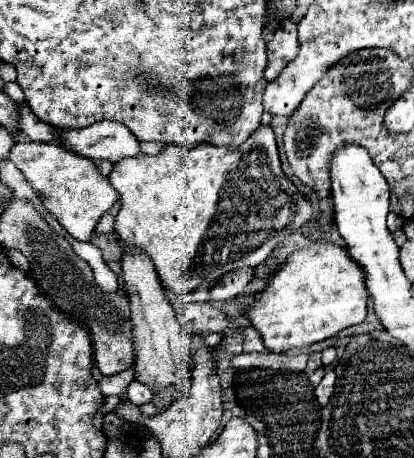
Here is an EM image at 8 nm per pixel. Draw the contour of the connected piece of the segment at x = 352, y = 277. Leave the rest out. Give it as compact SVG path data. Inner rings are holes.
M315 242L297 254L293 254L293 264L291 256L281 264L277 276L271 280L271 284L261 292L261 296L253 302L253 306L247 306L245 316L251 320L251 324L259 330L265 348L271 352L287 352L291 348L305 348L311 346L319 340L337 336L341 330L361 324L367 316L367 284L365 284L365 270L349 258L349 252L333 242ZM291 268L293 274L307 278L307 280L317 280L317 282L291 282Z

